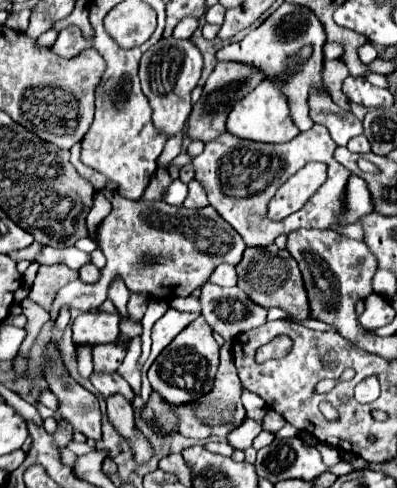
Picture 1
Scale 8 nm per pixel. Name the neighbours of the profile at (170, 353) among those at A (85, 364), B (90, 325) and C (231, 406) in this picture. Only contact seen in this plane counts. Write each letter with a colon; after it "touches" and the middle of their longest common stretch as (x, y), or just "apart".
A: apart
B: apart
C: touches (204, 393)

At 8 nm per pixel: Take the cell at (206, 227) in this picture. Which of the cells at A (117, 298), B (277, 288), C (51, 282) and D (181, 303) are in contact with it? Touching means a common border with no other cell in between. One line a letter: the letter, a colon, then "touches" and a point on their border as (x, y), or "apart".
A: touches (122, 280)
B: touches (241, 256)
C: touches (59, 290)
D: touches (181, 296)

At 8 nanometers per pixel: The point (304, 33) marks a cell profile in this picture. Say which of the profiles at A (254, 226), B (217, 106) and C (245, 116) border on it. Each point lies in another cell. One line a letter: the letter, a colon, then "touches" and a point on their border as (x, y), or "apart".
A: touches (308, 129)
B: touches (244, 64)
C: touches (286, 102)

